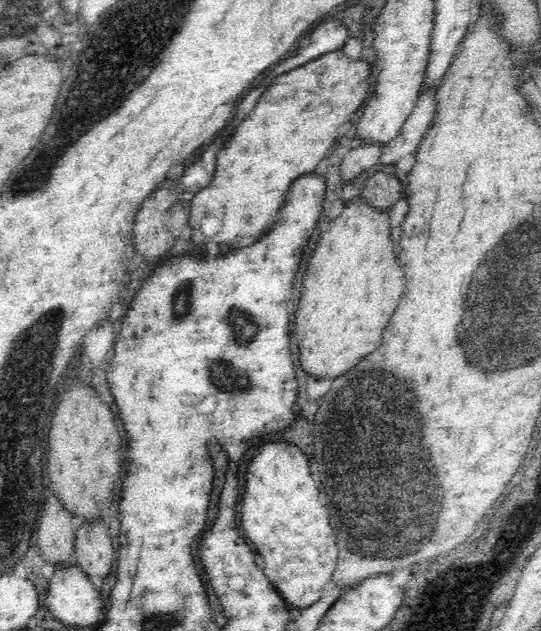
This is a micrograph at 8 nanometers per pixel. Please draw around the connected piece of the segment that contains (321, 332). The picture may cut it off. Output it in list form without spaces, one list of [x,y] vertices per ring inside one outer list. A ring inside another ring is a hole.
[[[377,169],[372,176],[368,177],[364,182],[363,193],[354,196],[352,200],[344,202],[343,210],[340,216],[336,216],[332,221],[330,221],[330,228],[325,232],[320,234],[318,242],[316,242],[316,248],[312,252],[312,257],[308,262],[308,269],[303,274],[302,282],[302,298],[300,298],[300,304],[298,304],[298,310],[296,310],[296,337],[298,339],[298,344],[300,344],[300,364],[302,368],[316,376],[316,378],[336,378],[340,374],[344,374],[346,370],[350,370],[352,366],[356,366],[356,362],[370,354],[372,350],[376,350],[376,346],[380,344],[380,336],[382,336],[382,330],[384,326],[388,324],[400,296],[402,296],[402,288],[404,288],[404,270],[400,268],[401,264],[398,262],[399,253],[398,246],[394,242],[394,237],[392,236],[392,225],[391,216],[387,211],[388,206],[392,206],[398,198],[400,198],[400,190],[402,190],[402,181],[400,181],[400,175],[398,172],[394,173],[384,172],[384,169]]]

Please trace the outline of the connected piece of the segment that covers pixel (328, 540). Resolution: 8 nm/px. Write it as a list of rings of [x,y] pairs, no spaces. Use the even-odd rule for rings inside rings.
[[[268,442],[259,449],[258,454],[252,460],[248,468],[248,484],[246,484],[246,496],[242,500],[242,530],[244,536],[250,538],[256,552],[266,560],[264,562],[264,574],[269,581],[276,586],[276,591],[288,604],[298,608],[299,612],[312,606],[320,600],[325,591],[326,584],[332,579],[332,572],[336,568],[338,560],[338,546],[334,530],[330,528],[330,516],[326,506],[328,498],[320,494],[314,476],[310,475],[308,462],[304,454],[298,450],[296,445],[288,446],[290,442]]]

